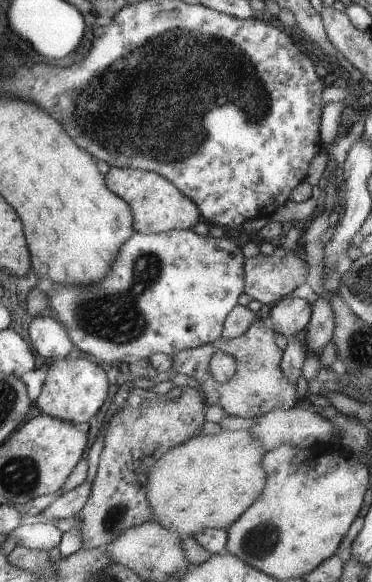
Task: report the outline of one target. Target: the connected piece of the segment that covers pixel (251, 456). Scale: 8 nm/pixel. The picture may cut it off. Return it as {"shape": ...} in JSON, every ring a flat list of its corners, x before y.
{"shape":[[221,430,215,435,195,435,191,440,167,449,151,465,146,477,146,501,153,511,155,525,175,531,180,537,192,536,201,529,227,530,262,494,266,473,262,469,262,449,247,430]]}

